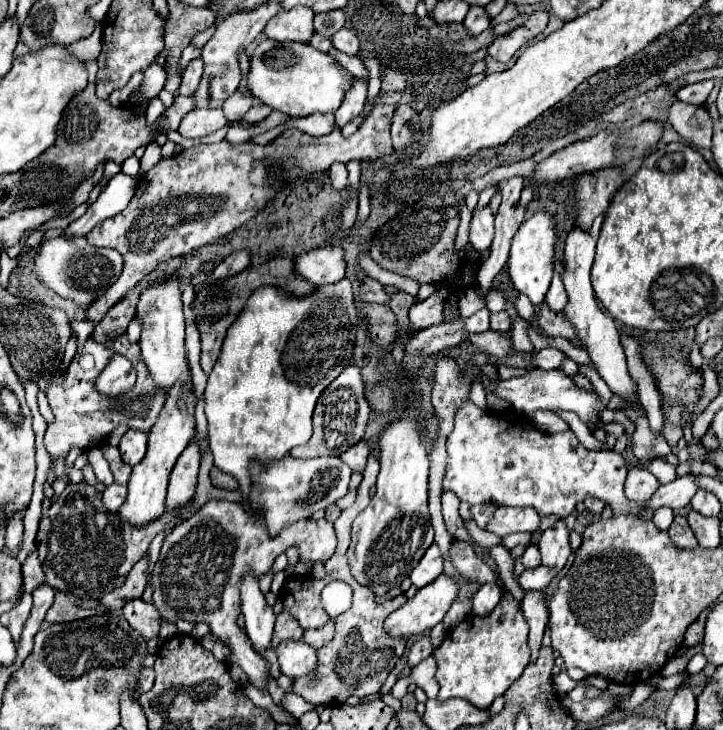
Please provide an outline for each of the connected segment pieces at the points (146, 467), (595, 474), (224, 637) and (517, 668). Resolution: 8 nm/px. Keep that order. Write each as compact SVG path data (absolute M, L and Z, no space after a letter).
M179 385L173 387L171 395L165 401L165 407L159 415L159 421L151 427L149 431L149 447L147 447L147 455L143 457L141 463L137 463L133 467L131 479L127 483L129 493L125 503L121 505L121 509L117 511L117 517L125 523L129 523L131 527L141 529L143 525L149 525L151 521L157 521L163 513L165 513L165 493L167 493L167 481L169 481L169 473L175 465L175 461L179 459L179 455L183 453L183 449L187 447L189 439L195 433L195 419L193 419L193 409L195 409L195 393L191 391L189 401L187 401L187 411L177 409L177 397L179 397L181 389Z
M471 401L463 403L463 407L455 415L455 427L451 435L447 437L447 467L445 467L445 479L443 489L453 491L461 501L467 501L469 505L475 503L497 503L497 505L511 505L511 507L535 507L541 517L545 515L559 515L567 517L577 501L583 501L585 495L597 497L601 501L607 501L613 509L613 515L625 513L625 515L637 515L641 507L651 507L653 511L659 507L671 507L673 511L683 509L689 505L689 499L699 491L699 477L689 473L683 477L677 477L675 481L661 485L651 501L647 503L635 503L625 497L624 483L628 474L625 459L615 451L589 451L585 449L573 431L565 433L539 433L535 425L527 423L523 415L491 415Z
M211 499L199 509L199 513L179 523L165 537L159 561L155 563L151 573L151 603L161 613L161 619L169 623L177 623L179 619L185 619L189 623L205 621L211 627L211 633L231 647L231 663L239 665L245 671L253 687L257 687L259 691L267 691L267 661L259 653L255 653L245 631L235 623L237 615L241 613L239 583L247 571L261 577L271 569L275 557L291 545L299 547L301 561L327 561L337 545L333 525L325 519L317 523L303 519L297 525L283 529L279 537L271 537L259 515L249 517L239 503Z
M517 601L499 603L487 617L469 615L453 627L435 649L435 679L439 683L437 699L461 697L479 709L491 707L491 703L511 687L529 663L527 633L529 629Z

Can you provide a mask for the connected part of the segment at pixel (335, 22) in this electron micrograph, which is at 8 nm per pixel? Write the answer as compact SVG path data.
M341 9L315 15L315 31L325 37L331 37L333 33L337 33L343 27L343 23L345 23L345 15Z

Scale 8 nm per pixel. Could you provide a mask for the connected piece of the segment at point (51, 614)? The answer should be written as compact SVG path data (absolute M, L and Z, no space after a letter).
M57 591L53 605L47 611L47 615L45 615L45 621L47 623L69 623L69 621L77 621L77 619L91 617L91 615L95 615L95 611L83 609L83 607L71 603L71 599L65 593Z

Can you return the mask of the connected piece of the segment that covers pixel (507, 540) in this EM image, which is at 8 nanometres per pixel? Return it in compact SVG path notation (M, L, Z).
M509 533L507 537L501 537L501 543L503 543L507 549L513 549L513 547L519 545L519 543L529 545L529 539L527 539L523 533Z

